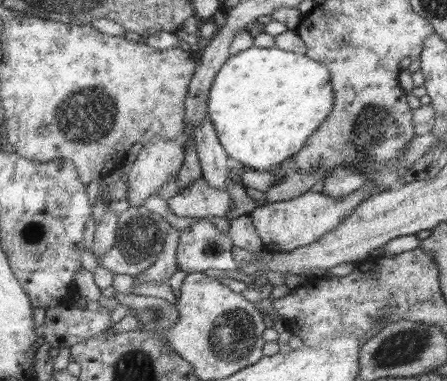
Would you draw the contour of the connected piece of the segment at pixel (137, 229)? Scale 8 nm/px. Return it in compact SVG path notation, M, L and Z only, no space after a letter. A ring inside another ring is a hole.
M130 207L120 215L117 223L116 243L102 254L97 261L108 271L120 275L131 275L133 278L149 269L160 257L164 250L165 238L170 234L171 226L160 214L142 207Z

